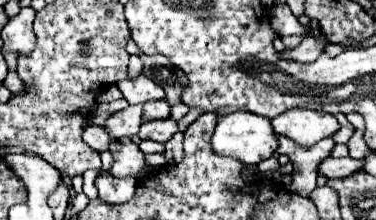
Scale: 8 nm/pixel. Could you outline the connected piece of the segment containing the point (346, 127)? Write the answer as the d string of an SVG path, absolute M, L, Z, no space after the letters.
M337 114L337 120L339 120L339 124L341 124L341 128L339 128L339 132L337 132L337 136L339 136L337 142L347 142L347 140L351 138L351 134L353 134L355 128L353 128L351 122L345 120L345 114Z

